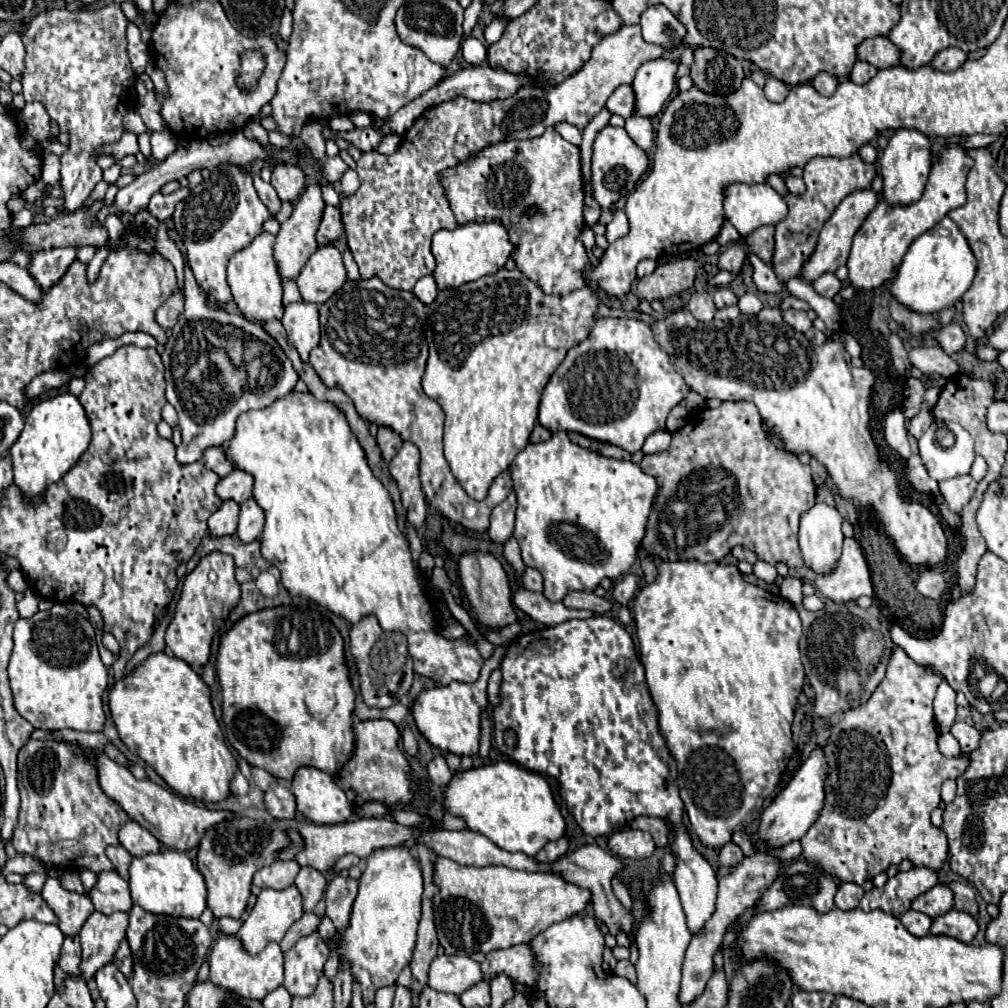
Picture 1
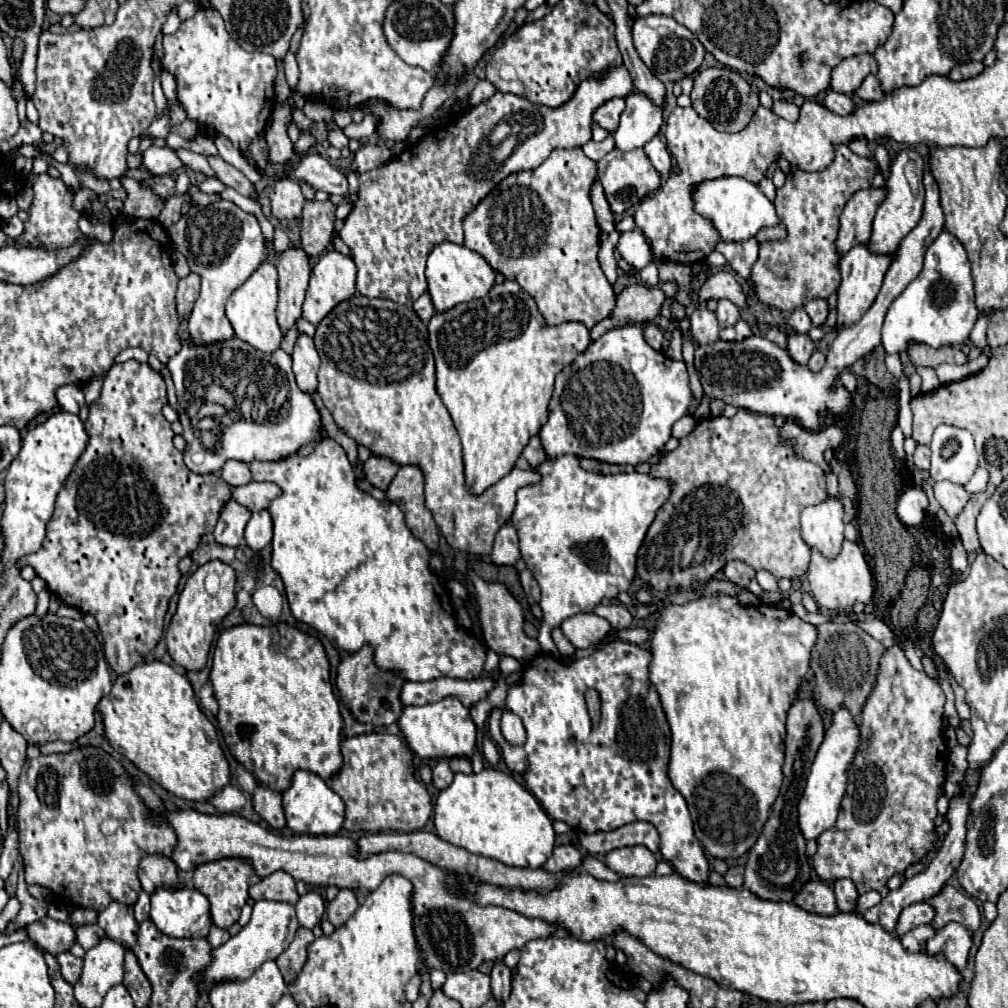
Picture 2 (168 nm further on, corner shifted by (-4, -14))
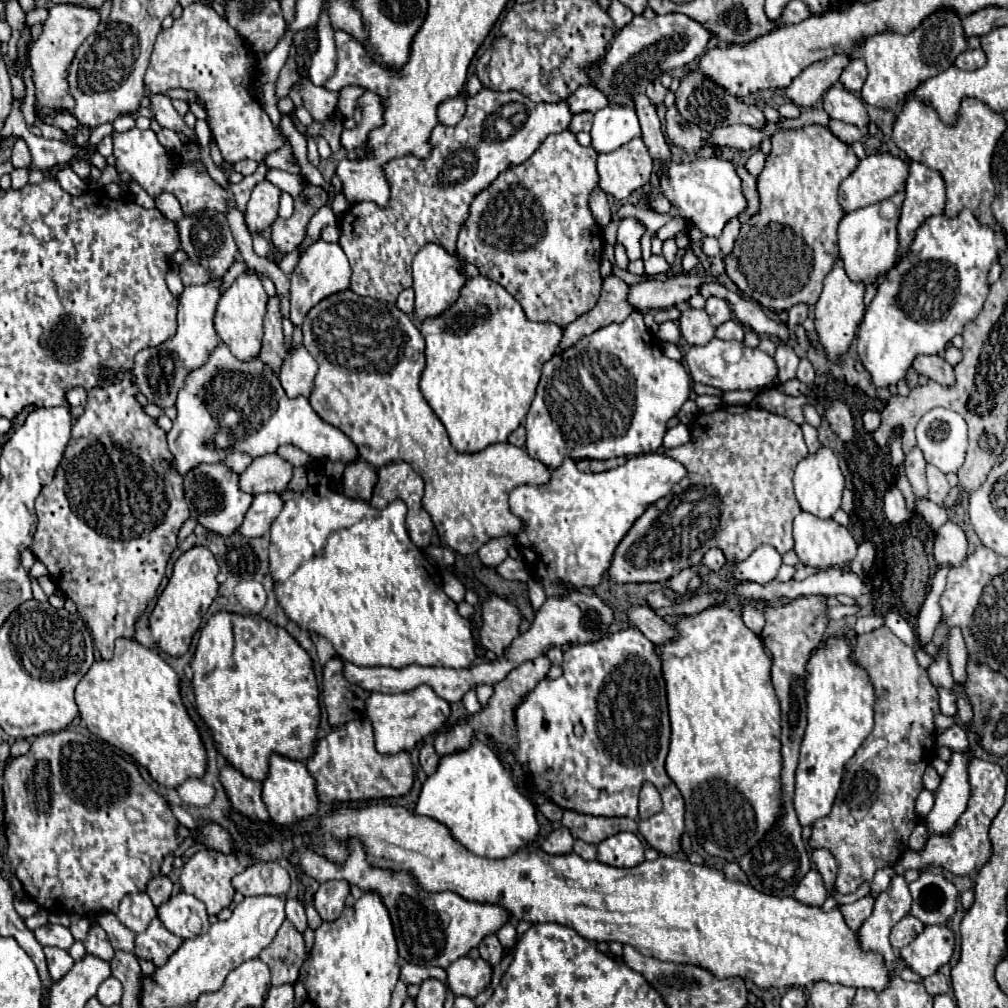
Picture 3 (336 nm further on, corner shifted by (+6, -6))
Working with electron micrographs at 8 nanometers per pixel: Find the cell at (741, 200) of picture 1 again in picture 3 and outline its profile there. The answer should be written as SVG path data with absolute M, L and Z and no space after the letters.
M698 157L692 163L668 161L662 167L664 173L660 177L660 189L666 189L666 197L678 209L678 215L692 221L704 235L720 237L724 225L748 207L742 191L742 179L736 165L730 161L718 157Z

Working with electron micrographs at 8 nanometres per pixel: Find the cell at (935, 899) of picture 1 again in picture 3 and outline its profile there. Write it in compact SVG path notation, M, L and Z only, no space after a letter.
M896 875L892 881L890 881L890 887L886 891L882 891L876 899L876 905L874 905L874 911L872 915L866 919L866 923L860 927L858 931L858 937L860 937L860 943L862 943L862 949L864 951L880 951L888 963L888 967L894 971L894 975L900 975L904 981L914 981L914 983L922 983L924 979L914 973L912 969L902 969L900 963L898 963L898 957L896 953L890 949L890 941L888 941L888 935L892 931L892 927L910 913L910 907L912 907L912 895L908 893L908 883L902 879L902 875Z

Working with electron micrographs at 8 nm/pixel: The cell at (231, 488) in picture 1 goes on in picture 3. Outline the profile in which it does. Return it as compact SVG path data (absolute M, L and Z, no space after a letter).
M276 453L262 455L250 463L240 475L240 489L248 495L280 493L292 479L292 465L280 459Z

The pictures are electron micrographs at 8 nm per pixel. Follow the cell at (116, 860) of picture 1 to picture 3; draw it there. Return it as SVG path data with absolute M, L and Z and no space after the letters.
M134 893L122 899L120 911L116 915L128 929L138 933L148 927L150 919L156 917L156 907L146 893Z

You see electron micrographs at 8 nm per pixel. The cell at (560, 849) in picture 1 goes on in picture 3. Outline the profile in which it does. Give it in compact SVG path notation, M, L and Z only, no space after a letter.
M560 827L548 835L548 839L542 843L542 851L550 855L566 855L572 851L572 843L574 839L570 831L566 831L566 827Z

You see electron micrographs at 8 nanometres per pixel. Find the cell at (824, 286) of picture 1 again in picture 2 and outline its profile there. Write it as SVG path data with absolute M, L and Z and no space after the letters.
M812 299L804 305L804 311L810 315L814 325L822 325L828 315L828 303L826 303L826 299Z

